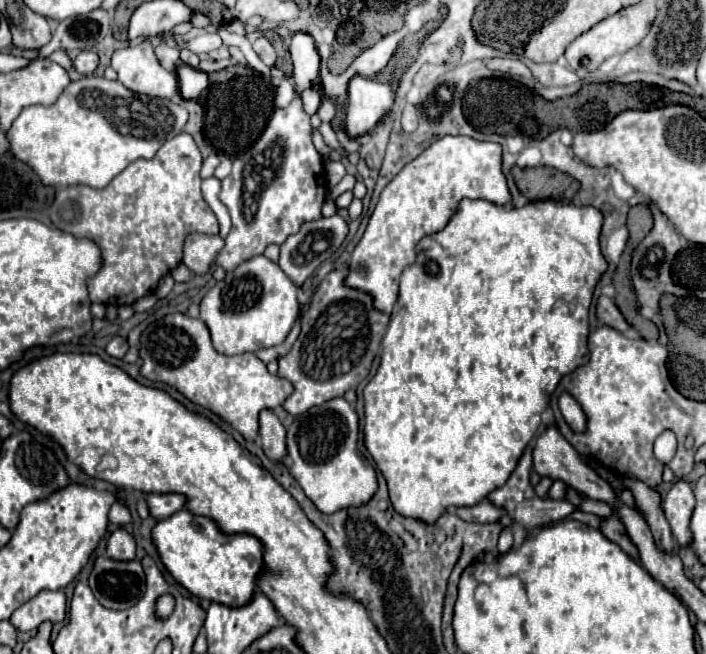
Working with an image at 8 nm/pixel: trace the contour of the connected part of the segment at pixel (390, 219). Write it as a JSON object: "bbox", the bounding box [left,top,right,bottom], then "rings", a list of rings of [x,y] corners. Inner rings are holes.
{"bbox":[345,136,511,314],"rings":[[[445,136],[409,162],[381,192],[369,224],[349,260],[345,284],[373,296],[373,306],[391,314],[403,268],[415,262],[417,242],[447,226],[463,198],[511,204],[507,180],[501,172],[501,146],[467,136]]]}

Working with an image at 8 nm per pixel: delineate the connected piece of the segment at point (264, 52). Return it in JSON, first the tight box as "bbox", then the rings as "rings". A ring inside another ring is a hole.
{"bbox":[253,38,277,66],"rings":[[[259,38],[253,42],[253,50],[257,52],[257,56],[267,64],[267,66],[273,66],[275,60],[277,60],[277,54],[275,54],[275,48],[271,46],[271,42],[267,38]]]}

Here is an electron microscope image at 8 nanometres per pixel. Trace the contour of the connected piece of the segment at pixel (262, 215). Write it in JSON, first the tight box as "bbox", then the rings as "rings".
{"bbox":[215,98,325,270],"rings":[[[295,98],[287,108],[275,110],[261,138],[239,158],[233,160],[233,172],[223,180],[221,202],[231,212],[231,232],[225,238],[225,246],[215,258],[215,264],[223,270],[235,270],[247,258],[263,254],[269,244],[283,244],[289,234],[295,234],[303,222],[319,220],[321,206],[325,202],[325,174],[319,152],[311,142],[311,124],[301,100]]]}

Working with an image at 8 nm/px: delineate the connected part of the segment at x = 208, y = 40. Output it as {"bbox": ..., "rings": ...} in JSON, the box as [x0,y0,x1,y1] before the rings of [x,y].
{"bbox":[185,32,221,54],"rings":[[[201,32],[199,36],[195,36],[193,40],[189,40],[185,44],[185,48],[195,52],[195,54],[211,52],[211,50],[217,50],[219,46],[221,46],[221,38],[217,34],[211,34],[211,32]]]}

